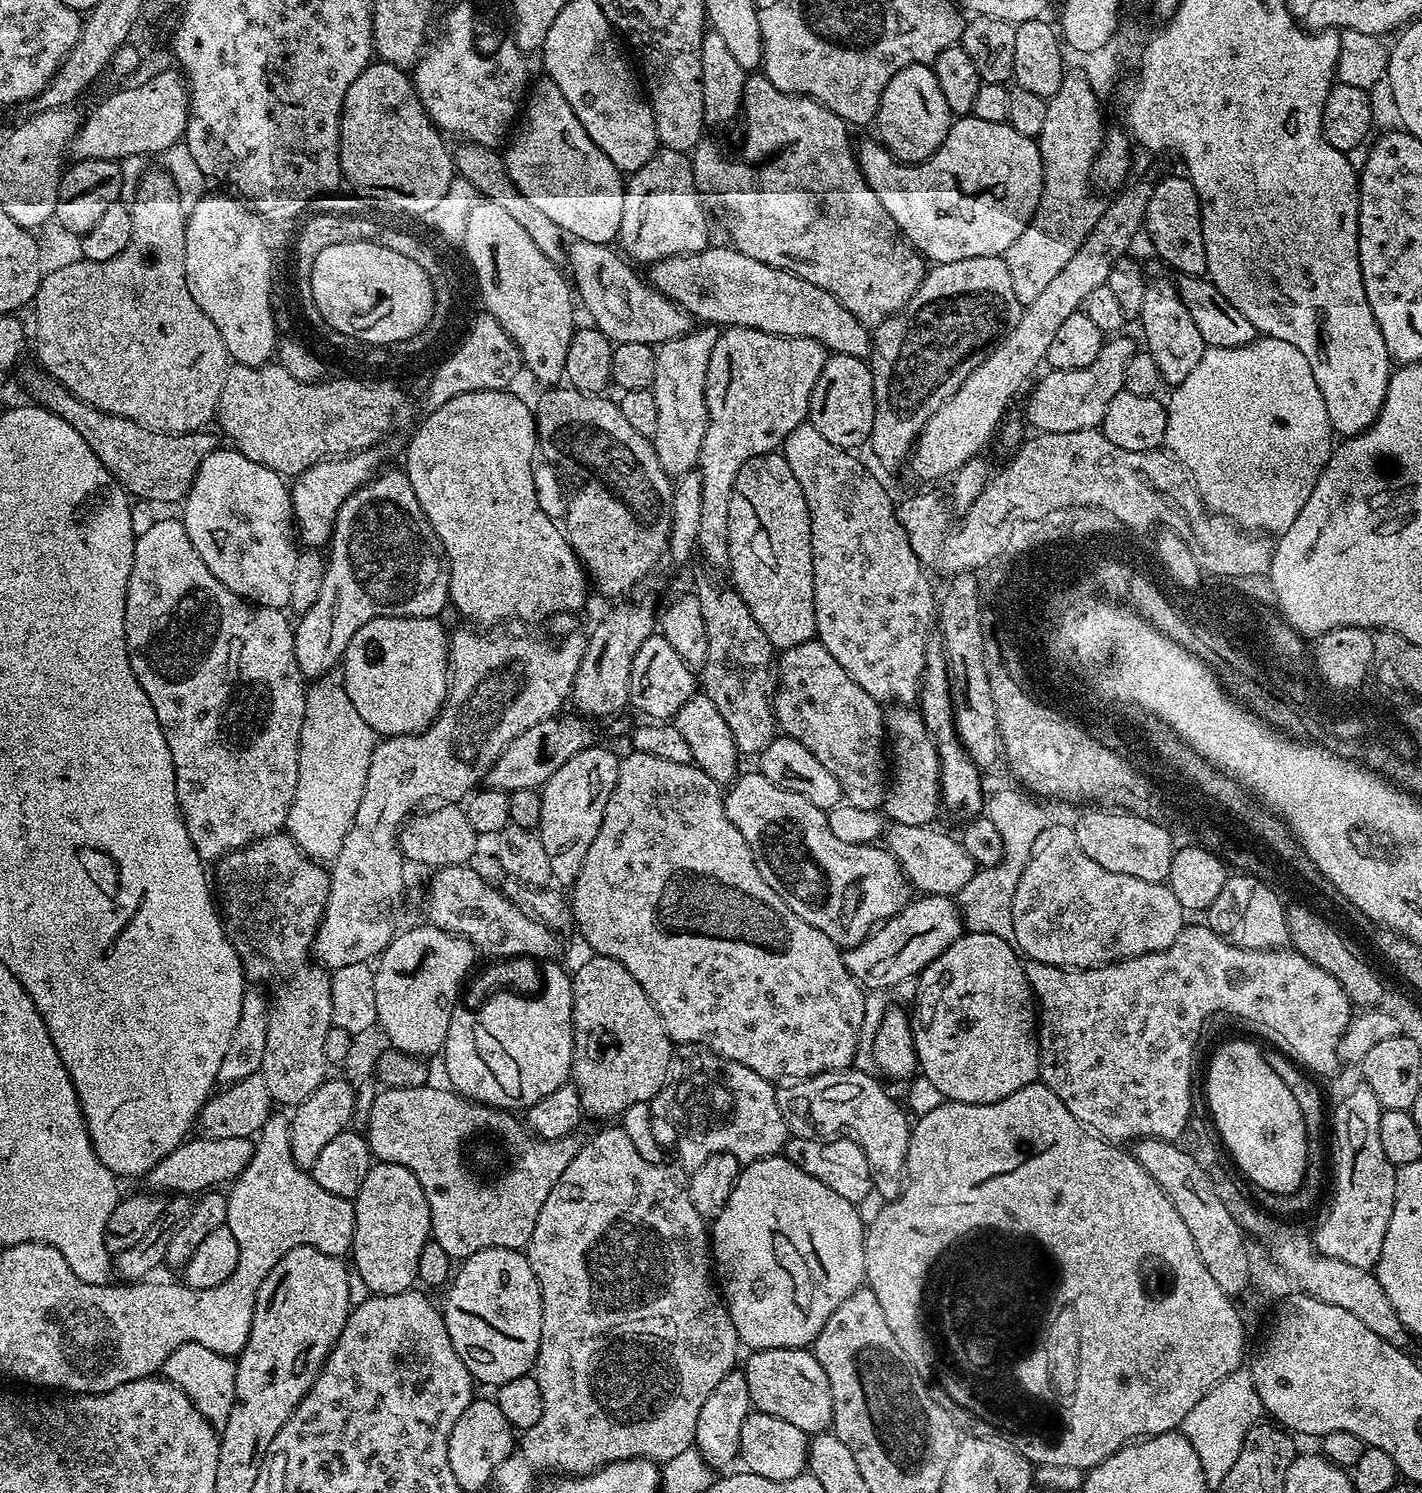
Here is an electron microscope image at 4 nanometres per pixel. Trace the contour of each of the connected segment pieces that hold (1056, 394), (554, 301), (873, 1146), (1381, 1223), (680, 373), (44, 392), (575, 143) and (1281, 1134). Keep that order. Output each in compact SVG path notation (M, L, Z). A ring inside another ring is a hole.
M1125 334L1105 339L1098 358L1085 368L1048 370L1036 384L1028 400L1028 420L1037 433L1066 434L1074 430L1099 429L1106 418L1106 410L1114 394L1124 391L1126 366L1138 350L1138 344Z
M481 199L470 210L470 218L466 222L466 234L462 251L468 255L472 263L471 274L475 282L483 285L484 295L488 299L487 315L493 316L510 334L510 338L518 346L523 367L528 369L540 386L556 386L565 379L567 351L570 348L574 333L576 316L572 313L572 300L574 304L574 288L569 277L560 273L561 269L552 263L538 246L534 246L534 238L502 210L502 206L494 206L489 200Z
M855 1067L810 1076L791 1085L792 1104L796 1108L805 1108L816 1124L837 1124L845 1128L843 1131L859 1144L869 1160L875 1195L890 1201L900 1195L906 1180L904 1163L912 1137L912 1124L905 1105L901 1101L899 1104L872 1076Z
M1359 1086L1349 1096L1340 1100L1336 1113L1330 1116L1330 1192L1332 1188L1332 1205L1328 1213L1320 1220L1314 1233L1317 1252L1330 1259L1340 1259L1352 1266L1375 1269L1382 1254L1382 1242L1386 1238L1386 1226L1390 1226L1390 1214L1394 1214L1396 1197L1397 1165L1386 1158L1382 1142L1378 1138L1378 1122L1382 1111L1378 1098L1368 1087Z
M696 326L684 336L656 348L656 365L652 393L658 402L658 430L651 437L658 462L669 476L679 478L699 465L702 438L706 438L708 407L706 406L706 370L710 370L710 350L718 342L721 329Z
M41 375L32 384L35 403L70 422L70 426L82 434L82 442L86 442L86 446L98 454L102 466L106 466L124 491L135 499L137 496L140 500L153 500L156 504L179 505L192 489L202 462L218 447L218 441L211 436L211 431L155 432L138 426L138 422L133 420L102 412L93 404L78 399L52 376Z
M546 74L541 75L541 80L531 81L526 107L522 112L522 124L523 120L524 128L515 129L511 137L512 145L510 140L508 152L503 153L504 165L514 186L518 186L520 193L530 198L531 204L547 214L560 227L561 232L572 240L611 245L620 235L626 180L614 166L614 162L610 162L610 158L606 158L606 154L602 154L602 150L594 146L582 122L578 122L578 114L570 110L570 102L566 102L562 90L558 90L558 82L554 82Z
M1232 1040L1213 1054L1208 1064L1208 1108L1212 1111L1211 1123L1226 1152L1228 1147L1237 1166L1257 1184L1255 1187L1259 1191L1289 1196L1298 1190L1304 1171L1308 1169L1308 1135L1302 1110L1298 1110L1298 1102L1294 1102L1294 1094L1290 1094L1286 1082L1270 1070L1270 1062L1266 1062L1262 1048L1248 1040Z

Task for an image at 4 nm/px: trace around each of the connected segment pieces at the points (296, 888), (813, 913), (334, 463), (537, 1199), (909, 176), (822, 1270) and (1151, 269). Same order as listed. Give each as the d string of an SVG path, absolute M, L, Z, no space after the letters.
M283 831L263 836L253 844L226 853L215 861L214 868L214 888L218 893L218 908L222 913L224 933L228 935L228 941L234 946L240 964L244 967L245 981L263 986L270 997L266 1052L259 1075L263 1076L266 1090L277 1105L298 1105L310 1098L314 1090L318 1090L330 1069L324 1047L327 1032L333 1026L331 975L319 963L310 959L316 943L316 929L320 926L320 919L326 910L326 898L330 894L329 869L307 856L292 841L291 836Z
M758 770L745 771L737 775L730 787L724 792L726 818L738 826L738 834L746 838L750 850L756 859L758 874L766 878L770 890L798 914L814 930L822 930L842 950L858 947L885 920L898 914L910 900L914 889L908 882L908 875L902 870L896 855L887 847L875 843L851 844L842 842L830 830L828 813L825 809L814 806L802 794L794 794L766 778Z
M373 446L364 448L361 452L322 460L291 481L294 528L298 533L299 543L305 549L320 550L331 541L336 515L346 498L353 496L363 484L367 484L381 471L380 463L383 462L384 456L380 450L379 447Z
M425 1086L416 1089L394 1089L384 1088L377 1091L376 1101L370 1110L370 1118L366 1129L366 1139L372 1155L377 1161L385 1164L401 1164L418 1178L418 1182L424 1188L426 1202L430 1206L432 1215L431 1239L446 1250L446 1254L452 1256L453 1261L463 1262L470 1254L478 1254L478 1250L487 1248L518 1248L527 1249L530 1238L534 1234L534 1222L538 1222L538 1214L542 1210L542 1202L546 1202L546 1194L554 1190L554 1182L562 1178L562 1170L570 1166L570 1162L576 1157L578 1140L575 1135L564 1136L561 1140L542 1140L539 1136L533 1134L523 1123L515 1120L511 1111L502 1108L491 1108L488 1104L479 1104L476 1100L467 1100L460 1093L452 1091L451 1087L432 1088Z
M971 114L953 119L952 129L940 149L921 164L901 164L883 144L872 140L858 148L862 174L870 190L878 194L878 202L882 202L886 214L894 218L900 233L925 261L945 264L962 258L1003 256L1007 247L1026 230L1039 206L1044 186L1039 146L1033 137L1018 134L1009 123L982 122L982 118Z
M777 1154L767 1156L761 1160L754 1160L750 1164L745 1164L741 1167L740 1176L737 1178L736 1185L730 1193L730 1198L726 1201L726 1206L722 1212L711 1221L710 1224L710 1255L714 1265L714 1276L718 1281L718 1287L722 1293L722 1299L728 1305L728 1313L734 1322L734 1330L738 1334L741 1345L748 1350L759 1350L761 1348L808 1348L812 1341L816 1339L816 1335L822 1330L822 1326L826 1326L826 1318L830 1318L830 1314L834 1314L834 1310L838 1310L838 1306L842 1306L842 1302L846 1302L846 1298L850 1298L850 1294L854 1294L865 1283L866 1277L864 1274L864 1233L866 1231L865 1221L860 1221L861 1209L857 1205L852 1204L836 1194L834 1190L830 1190L829 1186L823 1185L818 1178L811 1177L804 1170L800 1170L792 1161L788 1161L783 1155Z
M1163 263L1147 265L1146 295L1142 298L1142 306L1138 313L1140 324L1144 327L1143 347L1152 355L1154 363L1160 371L1160 379L1165 385L1175 386L1186 382L1186 377L1194 371L1194 366L1202 362L1205 342L1202 334L1198 334L1198 326L1194 326L1190 313L1182 304L1182 298L1176 289L1176 280L1170 275Z

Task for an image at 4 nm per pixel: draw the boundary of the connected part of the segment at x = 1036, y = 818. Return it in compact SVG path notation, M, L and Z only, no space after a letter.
M1019 787L1016 788L1000 788L993 796L991 793L986 800L986 816L994 822L1002 838L1004 856L999 864L989 871L992 873L989 874L988 880L977 878L966 882L966 886L962 886L962 890L958 893L963 927L967 931L994 934L1009 942L1014 941L1012 907L1014 906L1014 890L1018 890L1018 878L1022 878L1022 870L1032 856L1034 842L1038 842L1038 834L1042 834L1042 830L1046 830L1050 823L1047 810L1039 804L1041 801L1025 794Z

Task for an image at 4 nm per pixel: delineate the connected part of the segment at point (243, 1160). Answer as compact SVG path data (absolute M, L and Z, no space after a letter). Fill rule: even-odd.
M249 1138L192 1139L185 1139L173 1152L166 1154L166 1158L158 1162L158 1166L150 1169L146 1183L151 1191L157 1194L200 1194L213 1186L227 1185L235 1182L242 1170L246 1170L252 1157L254 1144Z

